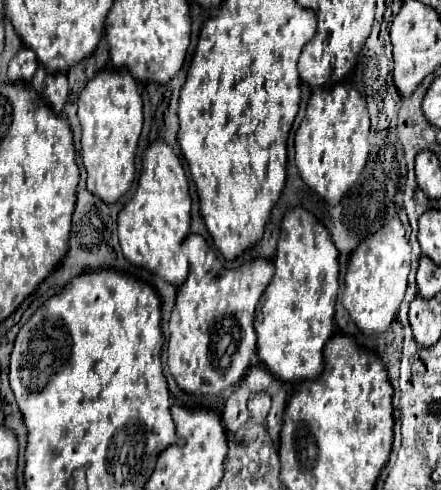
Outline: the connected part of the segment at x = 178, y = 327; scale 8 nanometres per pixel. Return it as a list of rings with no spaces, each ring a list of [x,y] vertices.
[[[188,234],[182,242],[182,248],[188,254],[190,272],[186,280],[178,286],[176,306],[170,318],[168,368],[184,392],[218,394],[240,382],[244,372],[250,368],[252,354],[256,352],[256,332],[252,326],[252,316],[262,292],[266,290],[266,286],[274,276],[274,264],[268,258],[254,258],[236,270],[228,270],[216,258],[212,248],[206,244],[206,240],[200,234]]]

